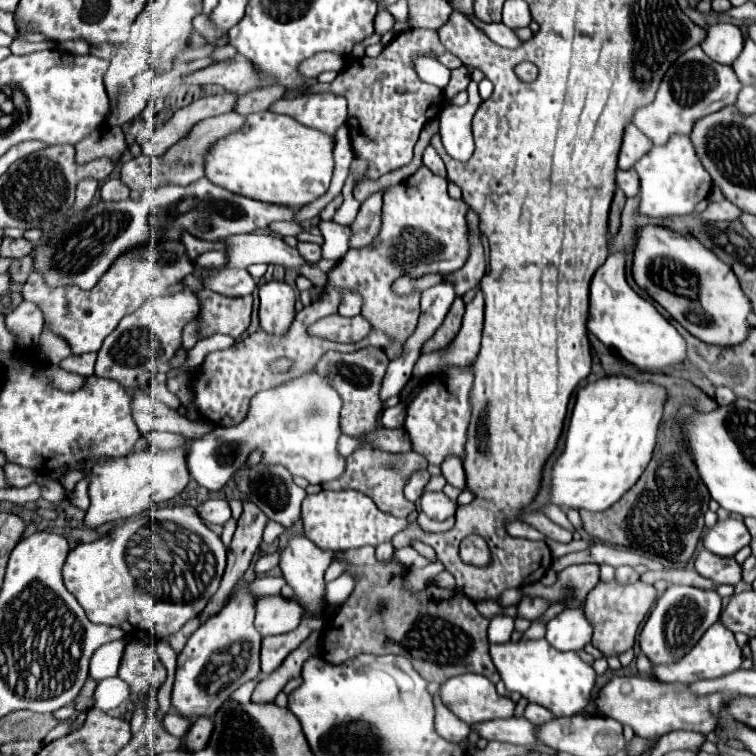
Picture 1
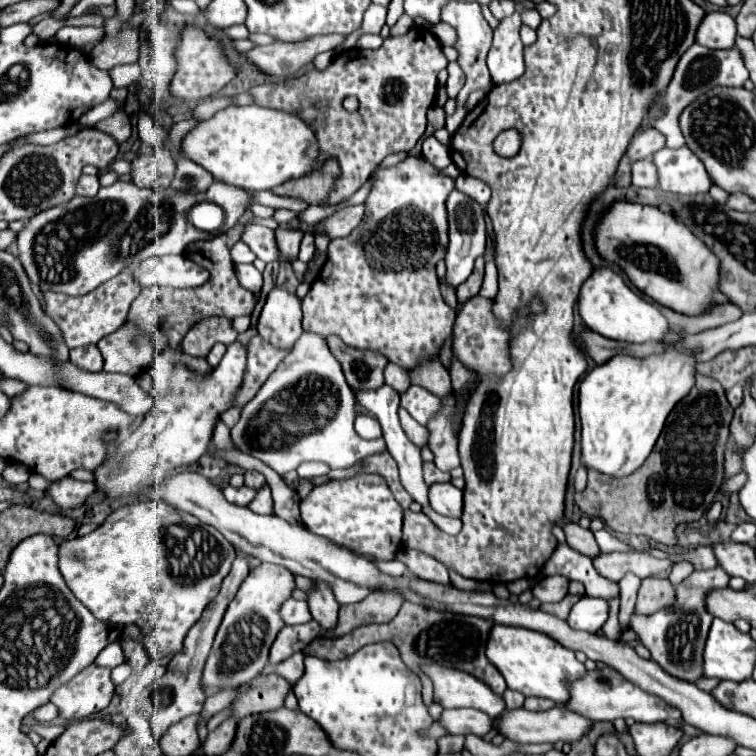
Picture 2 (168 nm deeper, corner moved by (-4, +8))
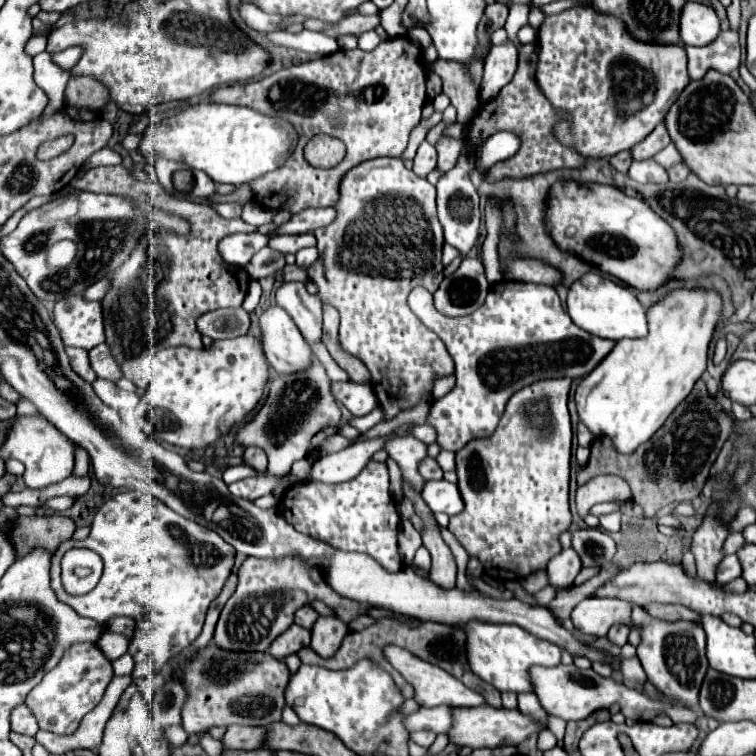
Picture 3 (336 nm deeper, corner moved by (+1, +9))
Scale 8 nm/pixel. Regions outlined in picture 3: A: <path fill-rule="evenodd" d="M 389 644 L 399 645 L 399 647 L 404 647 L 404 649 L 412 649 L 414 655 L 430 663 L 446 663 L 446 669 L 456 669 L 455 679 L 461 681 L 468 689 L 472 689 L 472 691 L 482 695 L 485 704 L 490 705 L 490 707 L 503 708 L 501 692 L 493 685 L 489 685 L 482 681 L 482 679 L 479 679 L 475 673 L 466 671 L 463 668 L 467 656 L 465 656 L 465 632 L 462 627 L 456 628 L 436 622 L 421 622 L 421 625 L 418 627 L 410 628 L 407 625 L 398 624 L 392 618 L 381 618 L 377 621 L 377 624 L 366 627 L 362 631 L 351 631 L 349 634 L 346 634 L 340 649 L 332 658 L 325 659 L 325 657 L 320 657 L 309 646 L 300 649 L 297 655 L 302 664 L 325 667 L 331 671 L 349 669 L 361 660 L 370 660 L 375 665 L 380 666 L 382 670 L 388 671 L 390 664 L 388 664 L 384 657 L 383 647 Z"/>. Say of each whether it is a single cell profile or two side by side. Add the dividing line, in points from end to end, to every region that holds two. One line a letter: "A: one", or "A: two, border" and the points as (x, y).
A: one

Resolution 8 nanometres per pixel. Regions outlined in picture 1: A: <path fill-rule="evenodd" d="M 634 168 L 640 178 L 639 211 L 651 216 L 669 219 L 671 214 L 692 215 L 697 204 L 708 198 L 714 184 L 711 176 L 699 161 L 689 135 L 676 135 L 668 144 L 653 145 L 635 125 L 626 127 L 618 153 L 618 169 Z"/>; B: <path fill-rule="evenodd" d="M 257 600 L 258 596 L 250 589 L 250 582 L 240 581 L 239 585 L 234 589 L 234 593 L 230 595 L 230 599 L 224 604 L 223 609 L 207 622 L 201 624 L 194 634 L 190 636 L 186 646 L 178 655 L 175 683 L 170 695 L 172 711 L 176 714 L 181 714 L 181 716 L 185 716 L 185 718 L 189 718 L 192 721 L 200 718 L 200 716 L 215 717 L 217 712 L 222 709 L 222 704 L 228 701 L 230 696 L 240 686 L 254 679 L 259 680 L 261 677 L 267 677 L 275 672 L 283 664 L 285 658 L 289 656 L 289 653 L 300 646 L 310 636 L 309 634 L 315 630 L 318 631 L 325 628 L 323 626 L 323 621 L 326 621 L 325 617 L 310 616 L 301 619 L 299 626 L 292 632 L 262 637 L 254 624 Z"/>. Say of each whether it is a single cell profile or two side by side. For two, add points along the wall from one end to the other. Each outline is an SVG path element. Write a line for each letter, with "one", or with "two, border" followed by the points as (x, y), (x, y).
A: two, border (653, 145), (643, 156), (634, 167)
B: two, border (262, 637), (259, 650), (261, 676)

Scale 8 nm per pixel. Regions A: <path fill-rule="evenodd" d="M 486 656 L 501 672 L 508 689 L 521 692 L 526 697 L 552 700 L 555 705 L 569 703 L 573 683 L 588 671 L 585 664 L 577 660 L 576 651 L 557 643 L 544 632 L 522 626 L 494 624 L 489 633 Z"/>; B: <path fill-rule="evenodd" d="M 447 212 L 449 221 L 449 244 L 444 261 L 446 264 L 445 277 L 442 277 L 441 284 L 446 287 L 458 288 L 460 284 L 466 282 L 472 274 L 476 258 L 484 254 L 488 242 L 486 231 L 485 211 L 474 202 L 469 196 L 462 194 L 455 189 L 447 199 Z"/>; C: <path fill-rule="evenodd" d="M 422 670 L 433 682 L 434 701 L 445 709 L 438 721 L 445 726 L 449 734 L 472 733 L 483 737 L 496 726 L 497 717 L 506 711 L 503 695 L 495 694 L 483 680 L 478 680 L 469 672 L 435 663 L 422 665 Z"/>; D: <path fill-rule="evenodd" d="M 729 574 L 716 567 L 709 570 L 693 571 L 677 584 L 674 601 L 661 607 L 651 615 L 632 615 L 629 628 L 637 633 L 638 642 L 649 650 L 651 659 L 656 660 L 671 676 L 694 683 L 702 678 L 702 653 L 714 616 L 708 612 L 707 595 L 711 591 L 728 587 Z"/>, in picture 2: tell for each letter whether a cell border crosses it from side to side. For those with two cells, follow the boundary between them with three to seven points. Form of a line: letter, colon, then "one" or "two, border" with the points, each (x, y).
A: one
B: one
C: two, border (445, 709), (472, 707), (484, 711), (494, 720)
D: one

